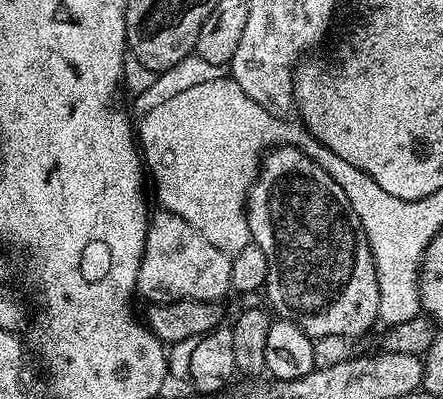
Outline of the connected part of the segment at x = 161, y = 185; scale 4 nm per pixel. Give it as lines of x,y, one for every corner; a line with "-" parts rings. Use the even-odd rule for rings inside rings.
228,77
221,80
206,81
201,85
195,85
193,86
192,89
187,89
183,93
177,94
174,98
169,98
168,101
163,103
163,105
158,105
155,108
146,110
142,115
145,116
143,116
141,119
141,127
139,123
139,150
143,156
144,166
147,168
148,174
151,176
152,190
153,187
155,190
157,190
157,199
159,202
161,202
160,206
164,208
164,210
166,211
170,211
171,213
175,213
179,217
183,217
183,221
187,221
187,225
191,225
195,229
199,229
199,233
203,233
203,237
207,237
207,241
211,241
211,245
215,245
215,249
224,251
225,254
230,257
236,255
237,252
245,248
245,246
247,246
251,241
249,238
249,222
247,221
247,217
245,216
245,200
249,198
249,187
253,184
253,178
257,175
257,168
260,167
263,156
266,154
266,152
270,150
270,148
283,147
286,145
290,147
298,147
300,151
304,153
304,155
306,155
307,157
311,157
313,160
315,160
316,163
319,164
320,167
322,167
322,169
324,169
324,171
328,173
328,175
331,177
331,181
335,181
335,185
339,185
343,189
343,193
347,193
347,201
351,205
351,209
355,213
355,217
359,217
361,219
361,224
363,225
363,229
365,230
366,237
373,235
373,231
377,231
377,235
393,235
393,231
397,231
397,201
399,197
391,197
391,193
387,193
383,189
379,189
379,185
375,185
375,181
373,180
373,178
369,176
367,173
363,173
363,169
355,169
355,165
351,165
347,161
343,161
343,157
339,157
335,153
331,153
331,149
327,149
323,144
321,144
321,142
319,142
317,139
314,139
313,136
310,135
309,132
305,130
304,126
296,125
297,127
292,127
291,124
285,123
289,121
286,121
284,118
273,115
267,109
263,109
263,105
259,105
255,101
251,101
251,97
247,97
247,93
243,93
243,89
239,89
239,85
237,83
234,83
232,78

